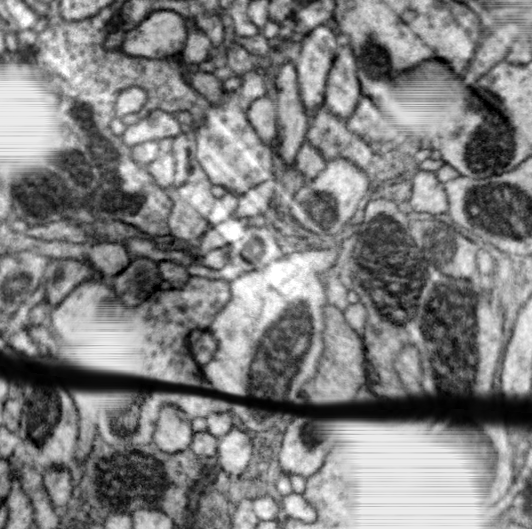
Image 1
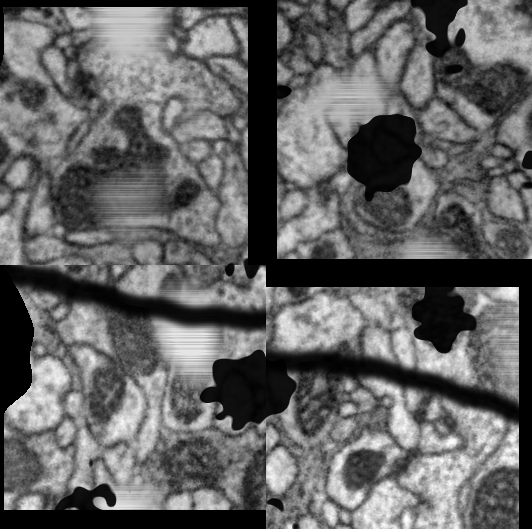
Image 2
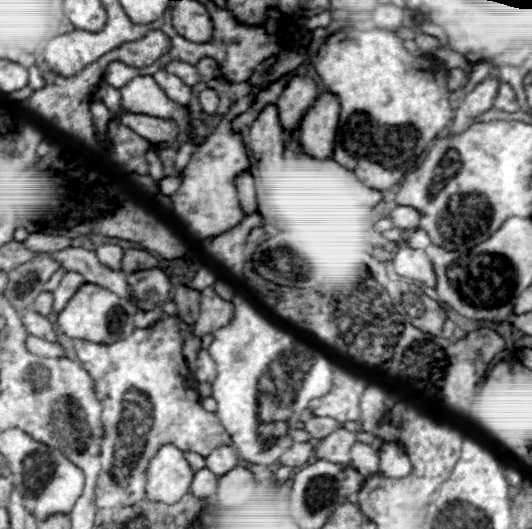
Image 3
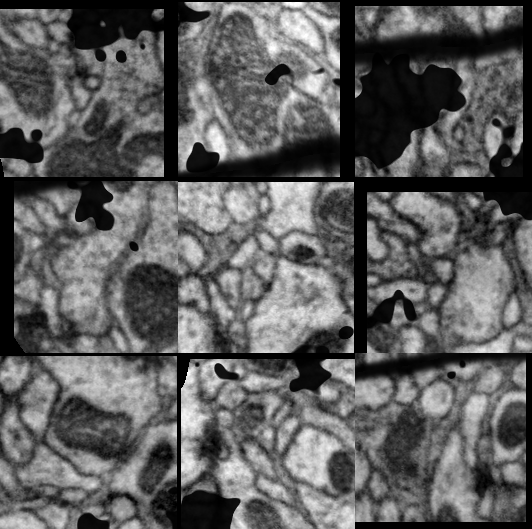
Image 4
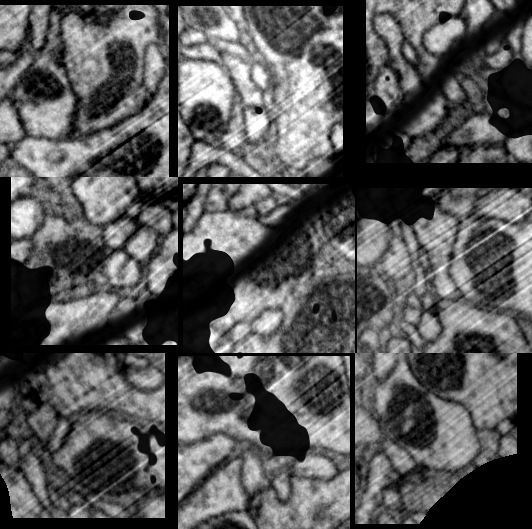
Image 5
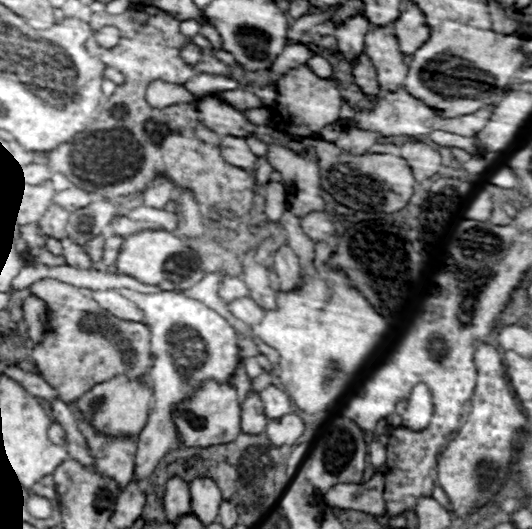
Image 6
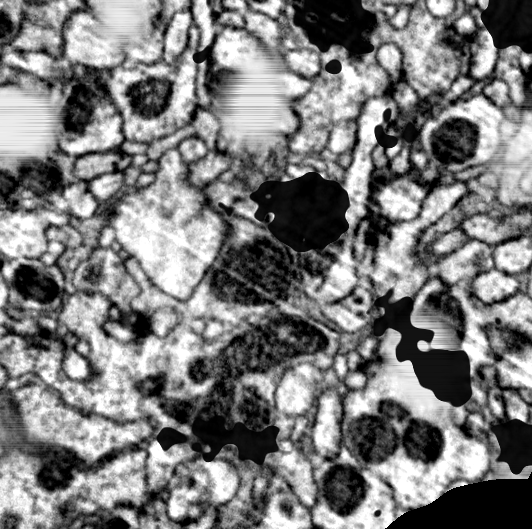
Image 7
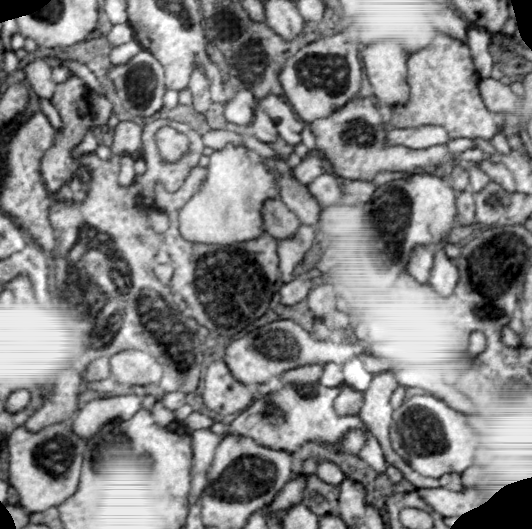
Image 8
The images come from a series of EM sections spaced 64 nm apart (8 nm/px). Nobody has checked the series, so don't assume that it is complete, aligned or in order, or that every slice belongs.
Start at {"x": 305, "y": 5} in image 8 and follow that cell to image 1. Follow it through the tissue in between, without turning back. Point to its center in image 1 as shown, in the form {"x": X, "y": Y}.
{"x": 119, "y": 528}

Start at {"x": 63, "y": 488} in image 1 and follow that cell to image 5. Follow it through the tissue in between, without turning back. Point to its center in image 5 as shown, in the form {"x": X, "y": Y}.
{"x": 3, "y": 125}

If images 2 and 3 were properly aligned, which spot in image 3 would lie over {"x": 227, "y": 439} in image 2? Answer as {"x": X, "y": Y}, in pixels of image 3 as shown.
{"x": 164, "y": 513}

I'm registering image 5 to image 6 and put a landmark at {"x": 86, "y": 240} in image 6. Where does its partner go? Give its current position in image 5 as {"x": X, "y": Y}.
{"x": 196, "y": 24}

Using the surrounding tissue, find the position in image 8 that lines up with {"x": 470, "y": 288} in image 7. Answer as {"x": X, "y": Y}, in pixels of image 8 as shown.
{"x": 287, "y": 497}

